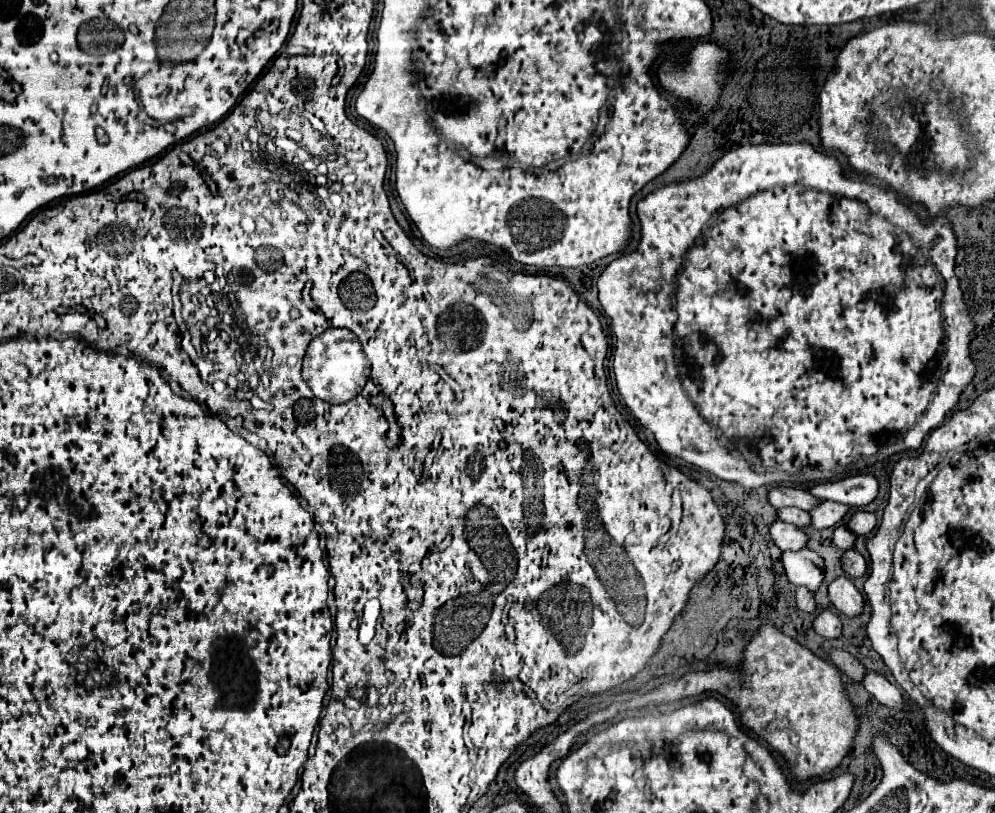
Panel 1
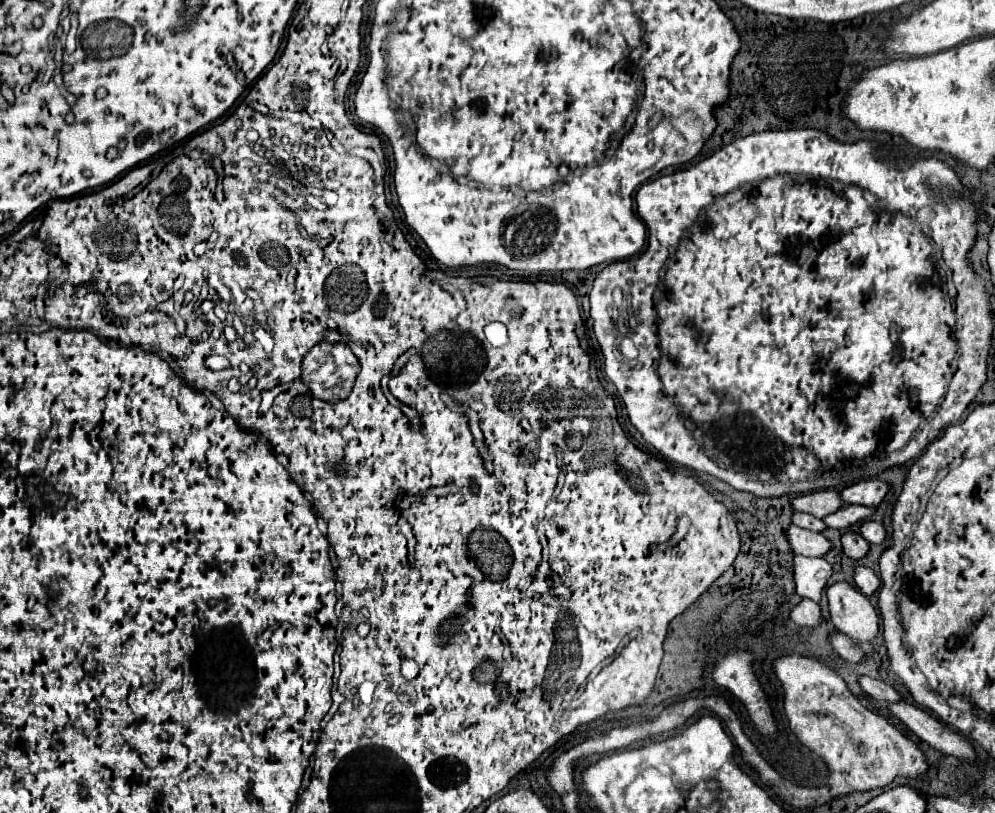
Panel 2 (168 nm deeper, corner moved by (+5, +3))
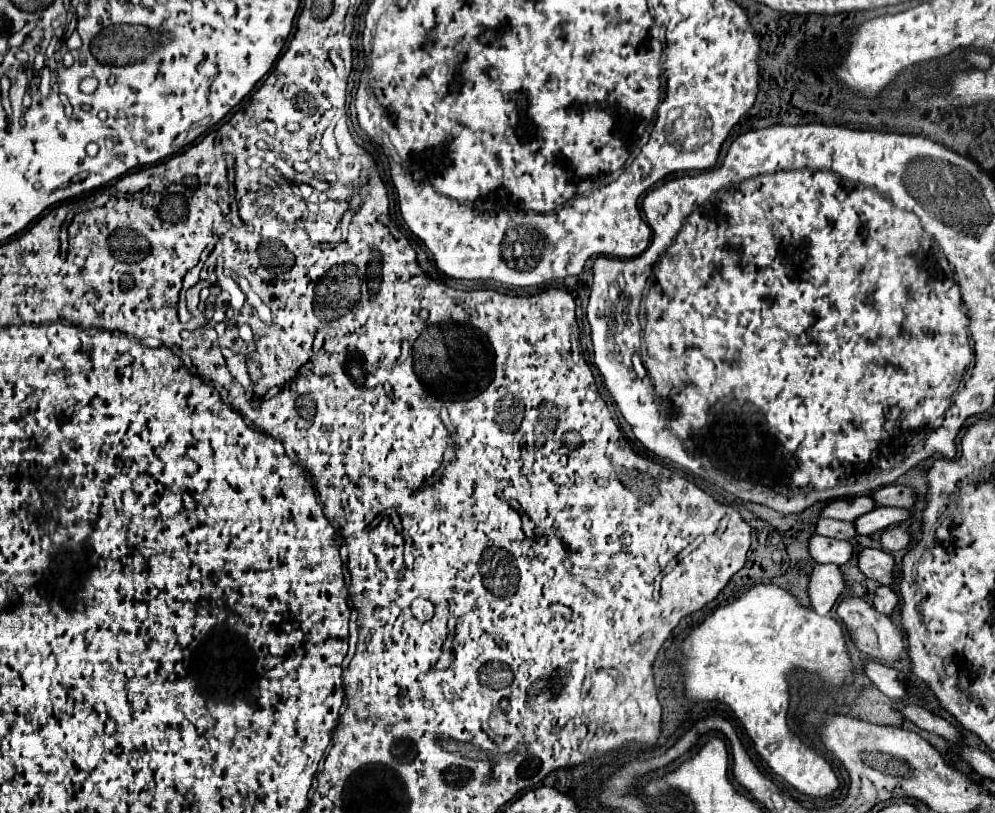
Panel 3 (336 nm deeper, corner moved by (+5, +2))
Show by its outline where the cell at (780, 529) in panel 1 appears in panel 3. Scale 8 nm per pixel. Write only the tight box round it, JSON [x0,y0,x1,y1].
[809,534,853,566]

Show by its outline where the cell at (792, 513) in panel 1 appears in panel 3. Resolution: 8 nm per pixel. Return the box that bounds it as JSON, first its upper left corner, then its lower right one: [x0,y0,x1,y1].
[815,518,855,540]

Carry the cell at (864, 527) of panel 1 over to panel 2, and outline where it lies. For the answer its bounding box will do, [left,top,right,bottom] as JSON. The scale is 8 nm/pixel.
[861,521,887,545]

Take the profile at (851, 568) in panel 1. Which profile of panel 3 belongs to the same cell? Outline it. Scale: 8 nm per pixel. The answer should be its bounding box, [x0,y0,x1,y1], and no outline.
[873,586,897,614]

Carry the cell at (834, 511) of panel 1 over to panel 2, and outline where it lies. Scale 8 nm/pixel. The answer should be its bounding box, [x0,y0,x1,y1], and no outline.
[823,505,877,529]

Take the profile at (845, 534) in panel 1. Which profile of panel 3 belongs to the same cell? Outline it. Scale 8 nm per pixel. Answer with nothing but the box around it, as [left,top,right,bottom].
[857,548,897,586]

